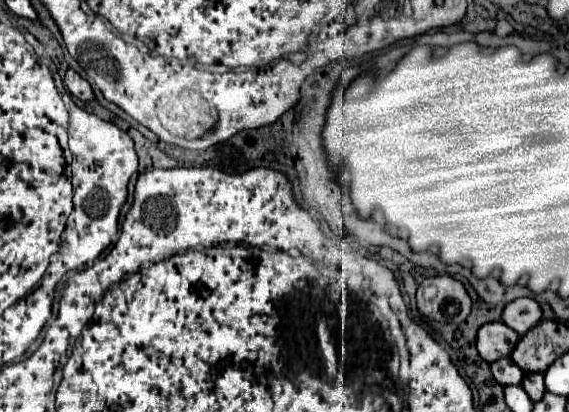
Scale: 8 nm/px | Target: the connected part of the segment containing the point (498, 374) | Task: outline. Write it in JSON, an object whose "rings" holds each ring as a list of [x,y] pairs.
{"rings":[[[501,357],[501,361],[493,361],[491,363],[491,373],[497,379],[497,383],[505,385],[521,385],[523,381],[523,373],[521,369],[517,369],[517,365],[513,365],[511,357]]]}

